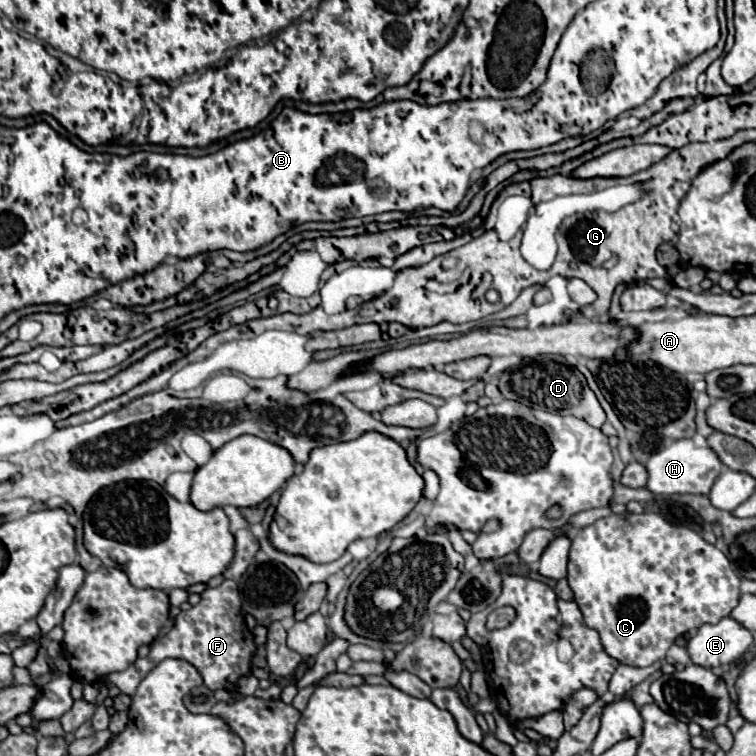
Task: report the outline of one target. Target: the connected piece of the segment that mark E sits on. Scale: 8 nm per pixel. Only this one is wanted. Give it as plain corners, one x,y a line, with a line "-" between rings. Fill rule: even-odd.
724,617
714,625
702,625
688,641
688,655
694,665
716,669
726,667
746,653
754,643
752,633
732,617

